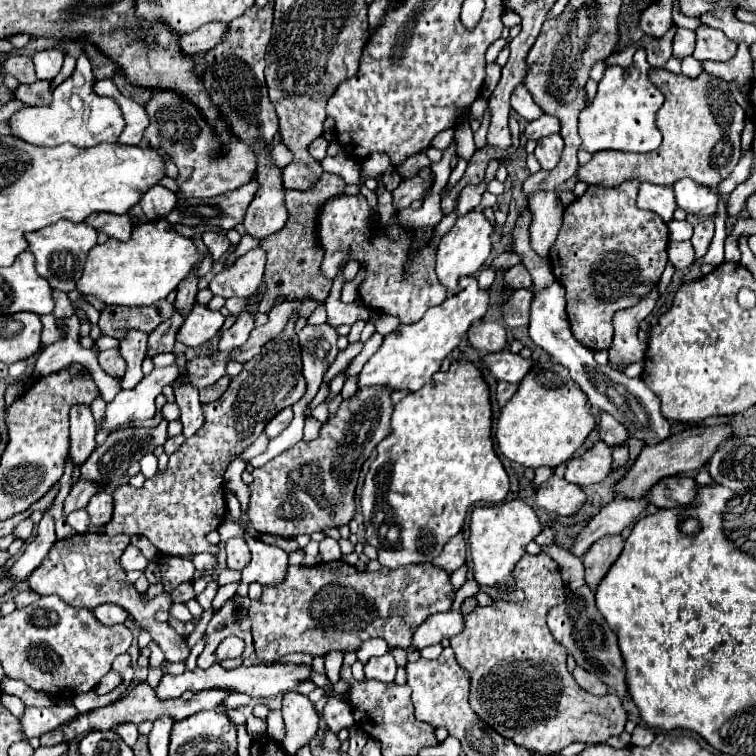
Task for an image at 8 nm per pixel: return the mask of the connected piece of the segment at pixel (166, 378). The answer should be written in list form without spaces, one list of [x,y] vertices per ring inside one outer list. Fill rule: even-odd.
[[[176,364],[154,368],[134,390],[120,390],[114,402],[106,406],[106,422],[104,430],[112,430],[118,424],[148,420],[156,414],[156,398],[162,394],[164,386],[174,384],[180,376],[180,368]]]

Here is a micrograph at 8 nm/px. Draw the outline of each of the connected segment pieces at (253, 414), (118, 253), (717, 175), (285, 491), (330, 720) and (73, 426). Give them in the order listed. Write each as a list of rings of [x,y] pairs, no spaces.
[[[296,314],[288,320],[284,330],[272,338],[270,342],[264,344],[264,350],[252,358],[250,362],[244,364],[244,370],[232,378],[228,390],[214,402],[202,404],[204,410],[204,426],[198,430],[196,436],[188,438],[178,452],[169,456],[168,466],[164,472],[158,472],[144,482],[142,488],[134,488],[130,484],[122,484],[114,490],[114,516],[106,524],[106,534],[116,536],[116,534],[140,534],[146,536],[158,552],[166,556],[180,556],[186,560],[192,560],[194,554],[208,552],[208,554],[218,554],[220,548],[210,544],[206,540],[206,534],[216,530],[224,516],[226,516],[226,498],[224,498],[224,470],[228,464],[242,454],[266,428],[266,424],[284,408],[296,404],[304,392],[306,392],[306,380],[302,374],[302,356],[300,356],[300,346],[298,346],[298,336],[296,336]]]
[[[158,218],[142,226],[134,226],[128,242],[110,238],[106,244],[94,246],[92,254],[88,254],[84,278],[78,282],[78,290],[92,294],[108,306],[150,306],[176,290],[188,272],[202,260],[204,254],[198,252],[192,238],[178,234],[170,222]]]
[[[654,68],[650,78],[666,96],[666,102],[656,116],[662,132],[660,148],[646,154],[596,152],[588,164],[580,166],[578,178],[596,186],[620,186],[626,180],[672,186],[688,176],[704,186],[716,188],[734,170],[742,156],[740,134],[746,120],[744,110],[736,104],[728,84],[708,72],[702,72],[698,78],[688,78],[684,74]]]
[[[390,386],[360,388],[352,398],[338,406],[334,416],[328,416],[316,440],[302,440],[252,472],[254,482],[250,484],[252,496],[248,518],[256,532],[296,538],[298,534],[346,526],[354,518],[354,494],[362,464],[378,442],[392,432],[392,392]]]
[[[328,698],[328,704],[324,708],[324,720],[328,728],[338,734],[342,728],[352,728],[354,726],[354,714],[352,706],[340,698]]]
[[[74,406],[70,410],[70,460],[72,466],[82,466],[96,448],[96,424],[88,406]]]

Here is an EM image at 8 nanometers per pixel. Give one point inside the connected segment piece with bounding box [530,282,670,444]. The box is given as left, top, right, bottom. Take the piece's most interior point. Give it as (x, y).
(629, 400)

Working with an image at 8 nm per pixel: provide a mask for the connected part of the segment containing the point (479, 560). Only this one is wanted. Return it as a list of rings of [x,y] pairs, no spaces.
[[[516,498],[498,506],[484,506],[472,512],[470,522],[470,554],[474,562],[474,578],[482,586],[514,586],[514,566],[526,554],[528,542],[532,542],[542,532],[542,524],[530,504]]]

